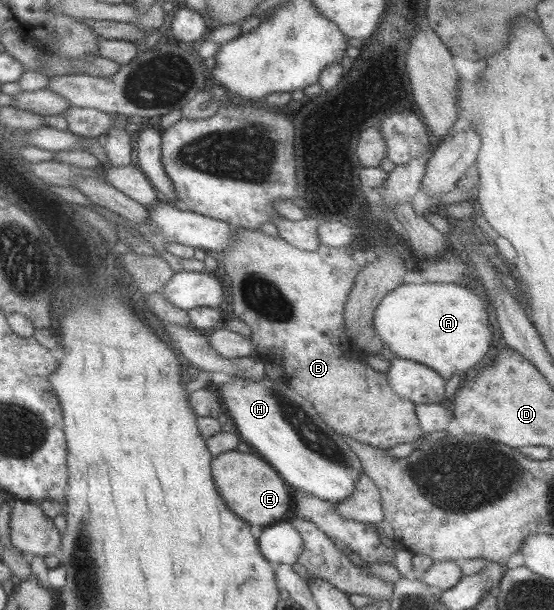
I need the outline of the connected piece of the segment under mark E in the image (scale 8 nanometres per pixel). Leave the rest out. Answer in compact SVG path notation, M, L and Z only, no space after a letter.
M228 451L216 457L212 467L216 485L227 506L251 525L260 525L263 529L273 526L292 509L292 486L262 456Z

